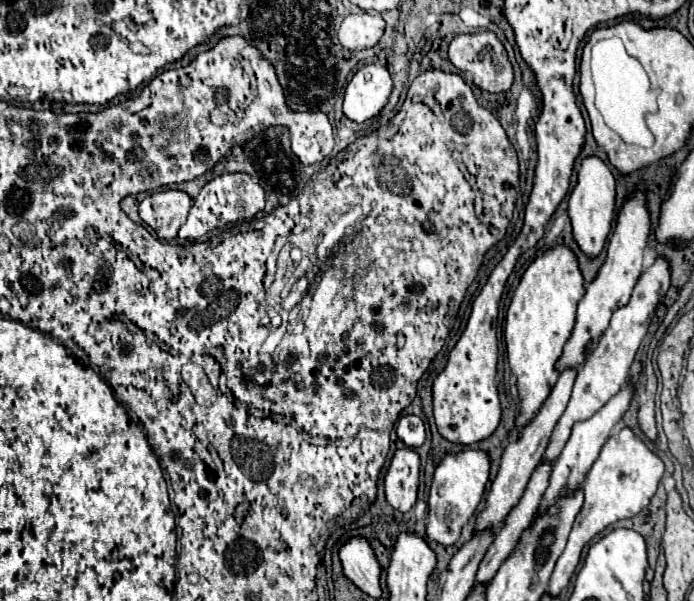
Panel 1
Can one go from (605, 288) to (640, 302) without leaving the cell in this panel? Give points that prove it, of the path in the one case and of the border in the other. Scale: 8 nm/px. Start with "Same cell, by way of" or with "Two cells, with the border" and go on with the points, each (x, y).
Two cells, with the border (597, 344), (608, 329), (613, 313), (628, 305), (632, 292), (645, 268)

